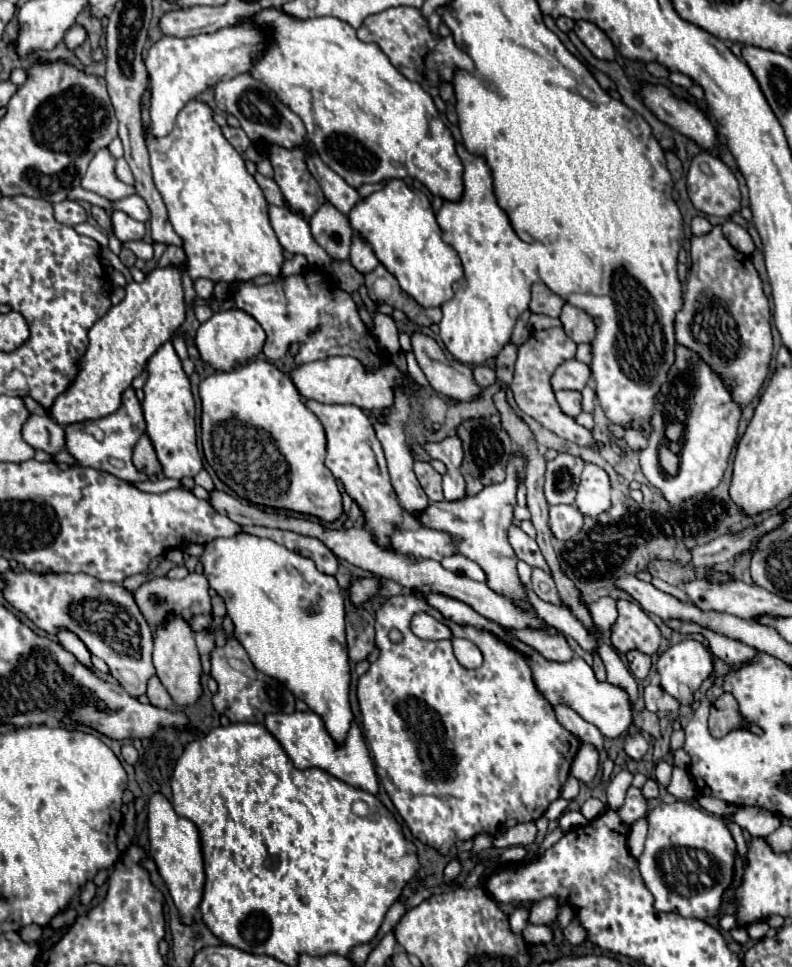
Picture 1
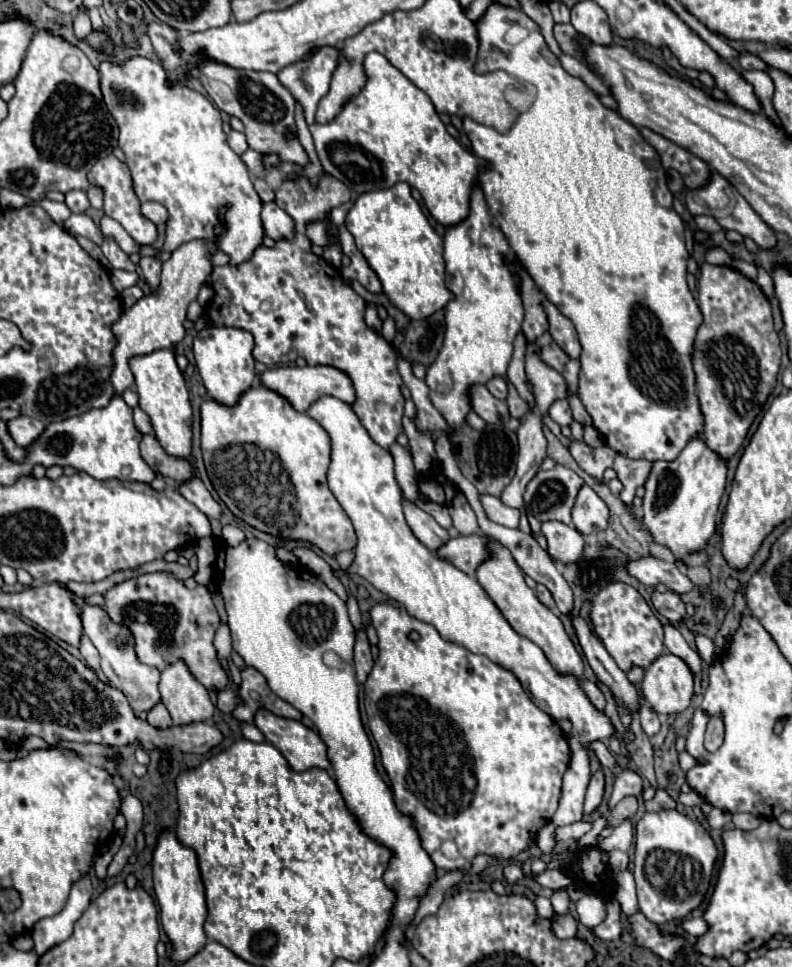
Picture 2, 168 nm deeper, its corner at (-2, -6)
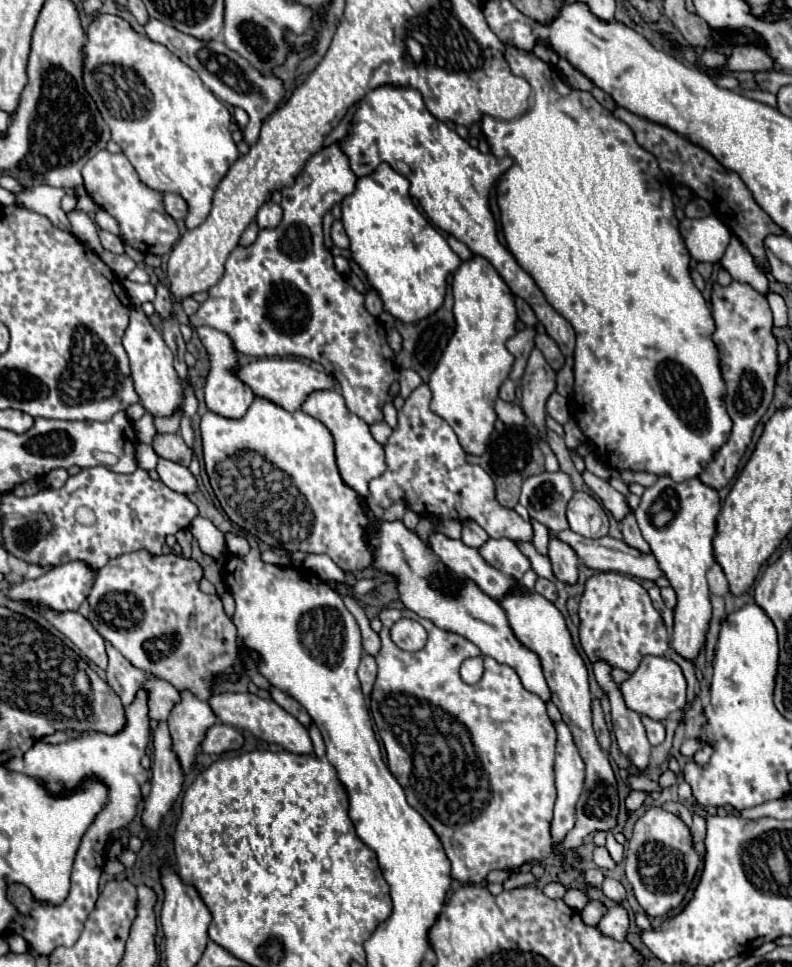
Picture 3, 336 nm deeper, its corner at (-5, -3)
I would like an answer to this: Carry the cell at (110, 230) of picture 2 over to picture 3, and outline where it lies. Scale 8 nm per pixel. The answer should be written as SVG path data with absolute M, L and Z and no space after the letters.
M99 209L99 211L95 213L95 223L97 223L101 229L119 235L119 225L117 225L117 221L115 221L109 213L105 213L103 209Z

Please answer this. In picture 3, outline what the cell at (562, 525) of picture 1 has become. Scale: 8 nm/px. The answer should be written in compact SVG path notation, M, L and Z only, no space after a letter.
M553 537L549 541L549 559L551 559L553 573L555 573L557 581L561 581L565 585L575 585L577 583L579 559L567 543Z

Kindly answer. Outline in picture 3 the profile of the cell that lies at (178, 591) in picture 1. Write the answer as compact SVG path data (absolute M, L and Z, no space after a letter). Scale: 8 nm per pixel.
M143 549L115 557L97 573L95 585L87 597L91 607L87 619L91 621L95 631L105 641L109 641L133 667L169 681L179 693L189 691L197 699L207 701L209 695L213 695L213 683L209 683L209 677L231 669L237 659L237 629L227 617L221 599L199 589L201 577L203 567L195 559L185 559L175 553L151 555Z

